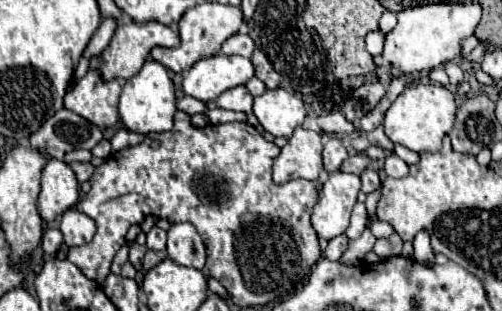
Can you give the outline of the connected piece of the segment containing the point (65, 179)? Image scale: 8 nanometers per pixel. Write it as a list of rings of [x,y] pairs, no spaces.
[[[49,159],[43,177],[37,211],[45,221],[53,221],[79,199],[79,183],[73,169],[59,159]]]

